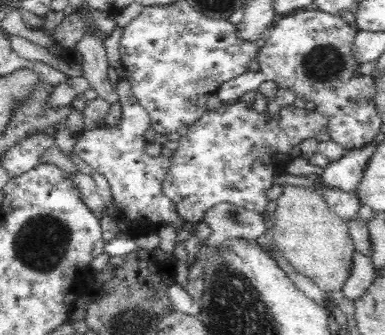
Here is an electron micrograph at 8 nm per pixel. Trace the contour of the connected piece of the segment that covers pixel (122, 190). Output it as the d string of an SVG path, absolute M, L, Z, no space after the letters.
M119 78L116 90L122 107L120 121L112 127L102 125L80 132L72 147L72 155L78 155L93 170L105 176L113 196L112 203L120 211L118 219L128 223L131 228L126 232L128 235L133 237L136 233L156 231L167 222L174 225L177 233L186 221L179 216L176 204L162 192L162 183L171 164L170 158L163 154L157 157L146 154L144 147L149 141L144 133L151 127L149 114L134 96L126 78Z

